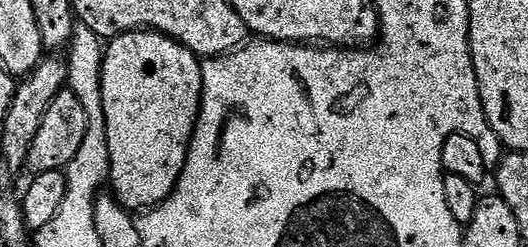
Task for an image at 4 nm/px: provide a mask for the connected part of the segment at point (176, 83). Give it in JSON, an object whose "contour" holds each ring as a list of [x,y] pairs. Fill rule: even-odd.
{"contour":[[[131,30],[106,43],[103,111],[111,161],[109,186],[122,206],[146,212],[175,191],[202,102],[200,59],[181,43],[155,30]]]}

